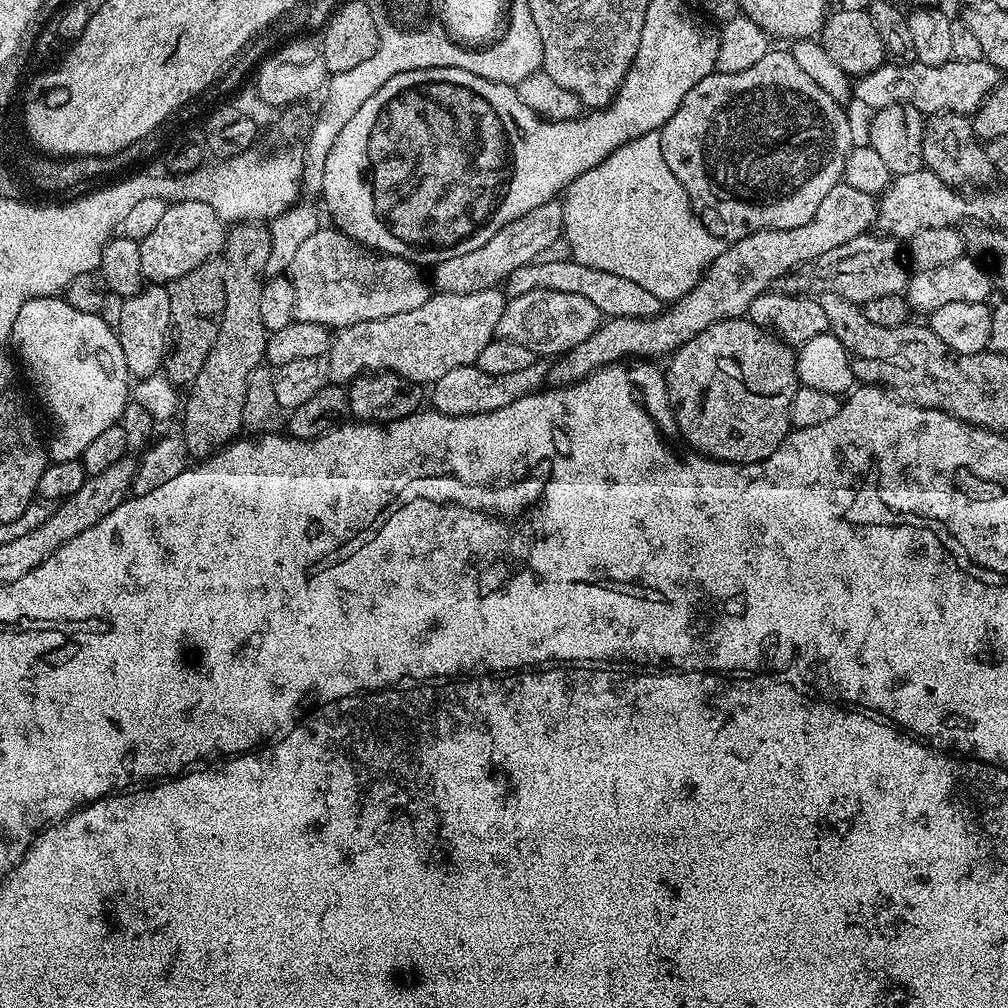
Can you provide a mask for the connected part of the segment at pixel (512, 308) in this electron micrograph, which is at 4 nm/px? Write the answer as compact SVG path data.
M533 290L531 294L511 297L505 303L502 318L498 318L496 336L502 340L518 342L518 346L526 346L526 350L535 352L537 357L559 358L578 346L578 342L586 342L586 338L590 338L590 334L594 334L594 330L601 323L598 306L593 306L579 294L562 294L558 290Z

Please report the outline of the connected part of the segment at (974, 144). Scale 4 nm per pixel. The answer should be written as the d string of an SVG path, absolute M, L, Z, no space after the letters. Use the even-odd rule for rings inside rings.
M938 112L924 121L922 140L924 168L938 174L942 182L957 190L967 189L967 184L988 184L997 179L996 167L990 162L988 149L975 134L973 121L963 112Z

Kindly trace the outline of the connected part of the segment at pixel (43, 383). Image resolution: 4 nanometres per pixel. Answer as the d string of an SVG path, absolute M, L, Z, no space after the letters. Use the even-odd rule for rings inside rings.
M63 295L43 296L34 298L18 310L18 318L14 318L14 326L10 337L11 343L16 343L20 351L19 359L28 363L28 376L36 387L42 403L48 407L56 429L50 436L50 456L52 460L66 462L80 460L86 446L98 438L110 426L121 419L124 407L130 404L130 373L126 366L126 354L122 354L120 337L117 329L103 315L95 312L74 310Z

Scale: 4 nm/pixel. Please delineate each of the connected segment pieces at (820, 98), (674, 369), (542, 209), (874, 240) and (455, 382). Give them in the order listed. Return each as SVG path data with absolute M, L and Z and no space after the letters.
M770 50L759 62L754 62L754 66L750 66L750 70L738 70L738 74L715 71L706 78L702 78L702 82L698 82L698 86L694 86L690 90L690 94L686 94L686 98L682 98L682 106L678 106L678 110L674 110L674 114L660 129L662 158L666 158L666 166L670 166L674 178L678 178L678 182L682 182L688 200L692 203L693 212L700 217L706 230L710 230L710 234L714 234L719 240L731 242L746 238L758 230L802 226L814 218L819 204L822 203L822 198L826 198L826 194L830 194L830 190L834 190L834 186L841 183L846 158L854 147L852 124L848 121L847 114L844 113L844 107L845 105L841 101L830 98L830 94L826 94L826 90L822 90L822 86L818 86L818 82L814 82L814 78L810 78L810 74L806 74L806 70L802 70L802 66L798 66L798 62L794 62L791 51Z
M747 318L714 322L714 326L706 326L706 330L694 334L694 338L690 338L690 342L686 342L671 353L670 359L667 361L667 363L669 362L668 368L666 367L668 397L672 399L674 405L674 424L675 427L680 427L680 432L684 435L685 442L688 443L685 445L691 451L700 453L701 456L707 456L709 460L720 460L723 464L756 464L759 460L770 458L770 454L774 454L774 450L778 450L778 446L787 438L792 428L790 402L794 402L794 394L797 388L801 387L801 382L796 376L796 357L797 353L779 336L767 328L761 328L760 325Z
M557 199L530 210L529 214L515 219L498 230L494 237L477 250L460 254L440 262L433 267L433 287L444 293L470 294L480 290L490 289L501 285L508 276L518 270L519 266L531 264L545 252L546 248L563 237L564 210L563 203Z
M887 234L872 235L850 238L850 242L845 242L843 246L801 264L796 271L778 281L779 291L789 292L792 296L807 294L813 298L820 297L824 292L836 292L850 303L861 306L880 298L882 294L903 293L908 287L910 268L902 255L901 241Z
M544 362L531 364L526 366L526 370L518 370L514 374L486 374L486 370L475 364L458 366L458 370L449 370L431 385L430 404L432 400L431 407L447 416L490 414L494 410L502 410L502 406L510 406L510 402L518 402L518 398L541 391L545 387L548 370L549 365Z

